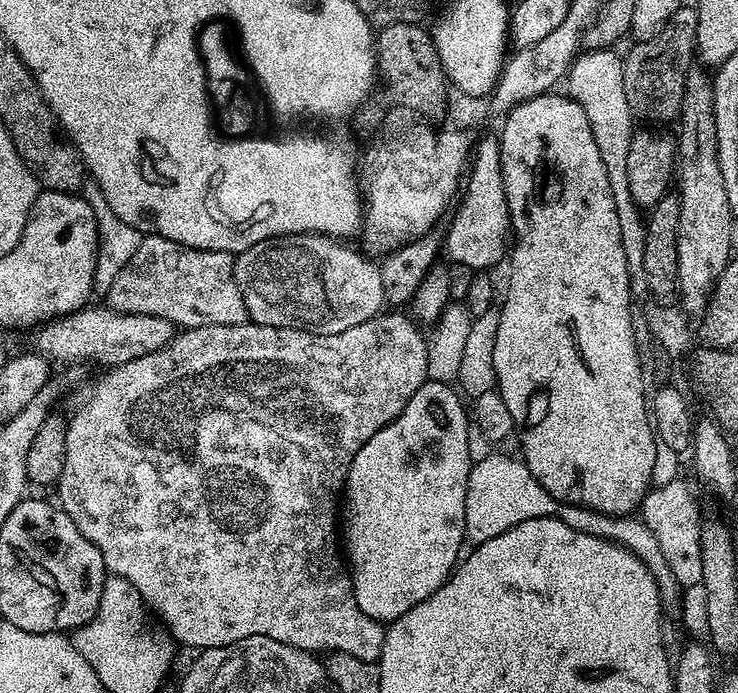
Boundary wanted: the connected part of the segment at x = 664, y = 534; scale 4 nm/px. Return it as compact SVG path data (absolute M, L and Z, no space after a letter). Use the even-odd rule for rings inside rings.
M679 478L670 484L649 489L640 507L641 519L644 524L650 526L650 530L654 530L666 564L670 566L676 583L682 588L701 584L702 578L702 515L700 516L698 500L691 486L684 480Z

